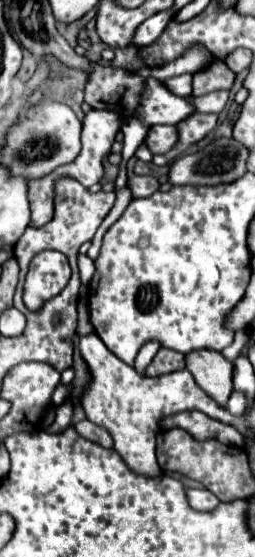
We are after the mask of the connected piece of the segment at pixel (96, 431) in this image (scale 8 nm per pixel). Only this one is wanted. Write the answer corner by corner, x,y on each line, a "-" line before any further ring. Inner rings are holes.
87,418
81,420
81,422
77,422
73,428
77,430
79,436
83,436
83,438
87,438
87,440
103,446
103,448
111,448
111,446
113,446
113,440
111,440
109,432
107,432
105,428
101,428
101,426
89,422

